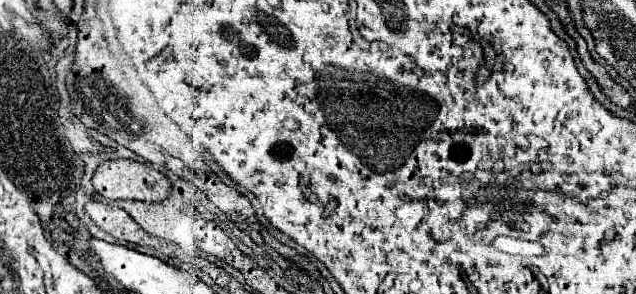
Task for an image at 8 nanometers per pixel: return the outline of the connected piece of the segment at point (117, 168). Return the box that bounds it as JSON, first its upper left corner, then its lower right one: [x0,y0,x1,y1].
[92,159,170,201]

